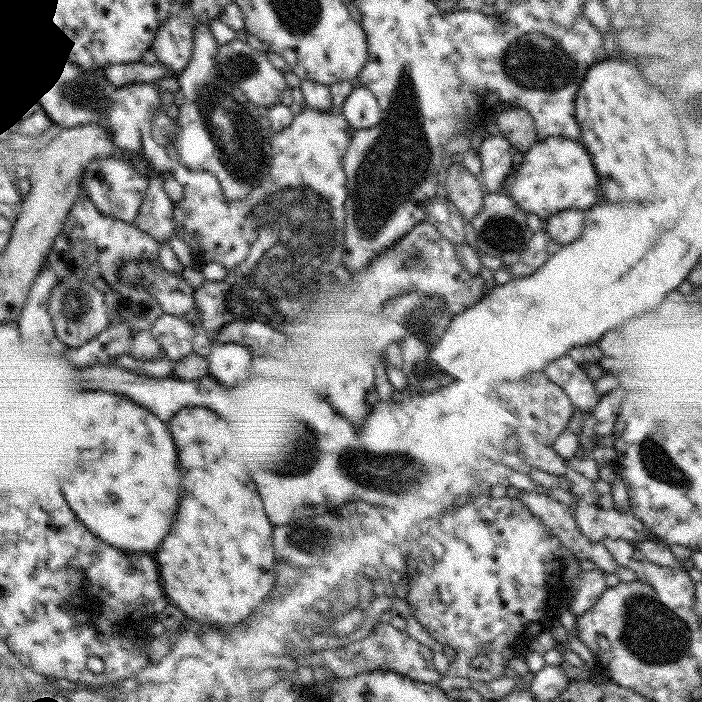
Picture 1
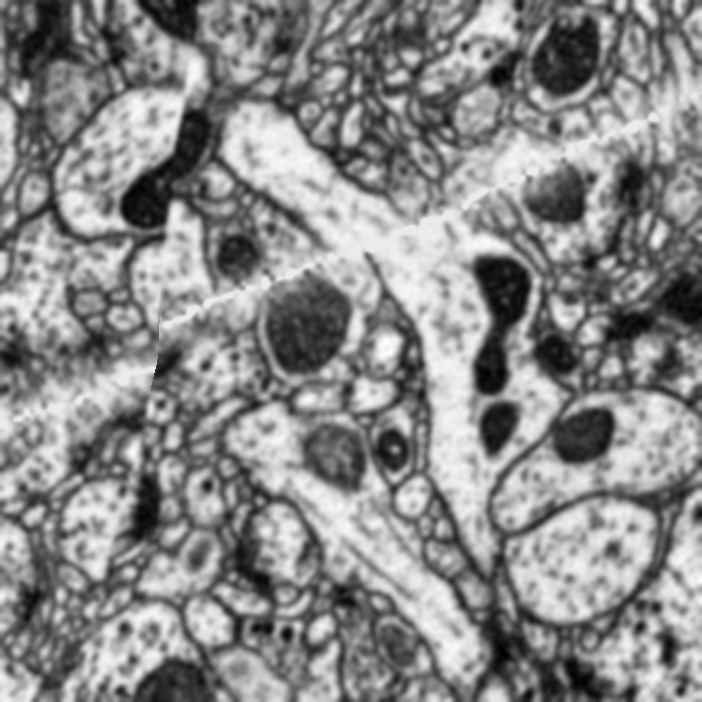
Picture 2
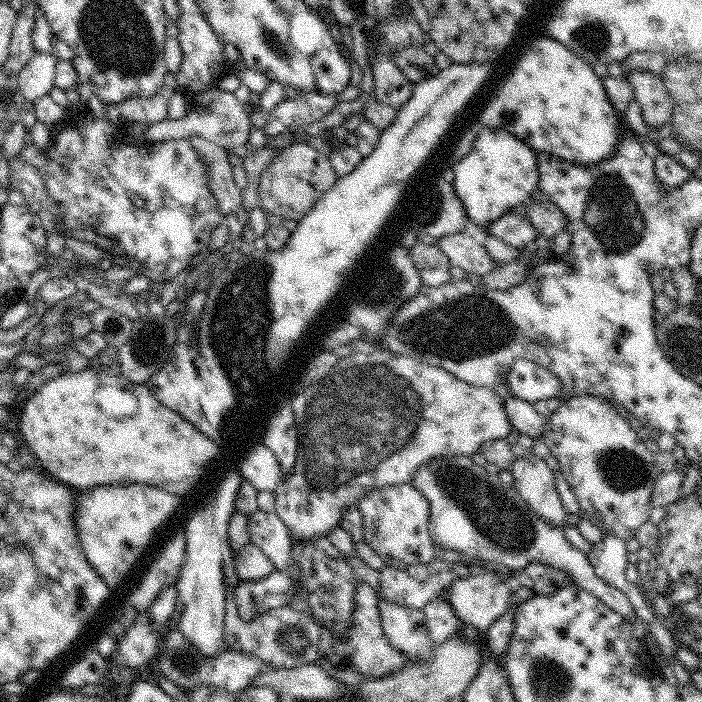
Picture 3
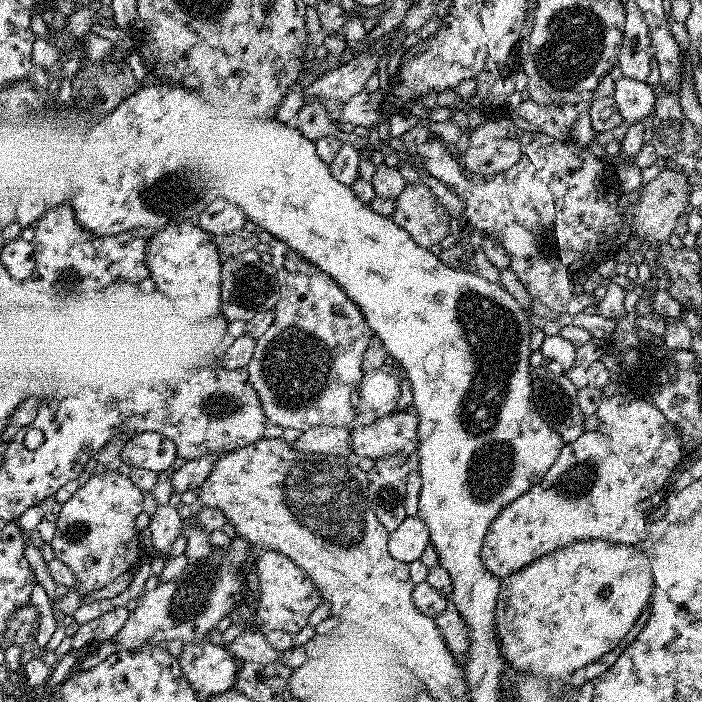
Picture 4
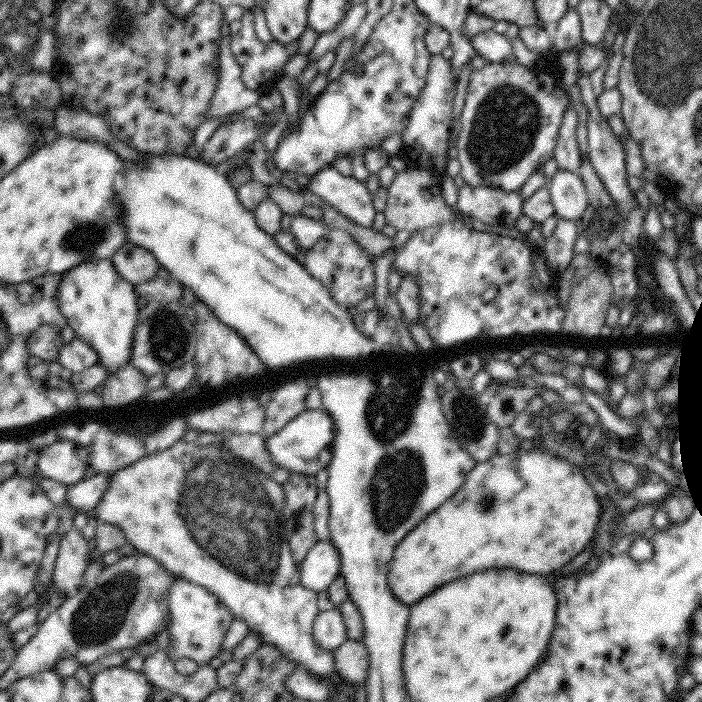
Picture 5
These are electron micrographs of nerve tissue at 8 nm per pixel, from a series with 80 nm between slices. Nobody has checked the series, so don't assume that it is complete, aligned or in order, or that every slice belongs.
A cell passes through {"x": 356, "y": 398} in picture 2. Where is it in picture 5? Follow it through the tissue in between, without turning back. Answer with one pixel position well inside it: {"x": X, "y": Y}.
{"x": 306, "y": 445}

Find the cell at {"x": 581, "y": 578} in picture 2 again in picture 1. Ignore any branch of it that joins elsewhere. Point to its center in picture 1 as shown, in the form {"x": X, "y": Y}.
{"x": 115, "y": 463}

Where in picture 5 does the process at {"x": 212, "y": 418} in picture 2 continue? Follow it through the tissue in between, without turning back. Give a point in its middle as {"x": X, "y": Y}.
{"x": 82, "y": 497}

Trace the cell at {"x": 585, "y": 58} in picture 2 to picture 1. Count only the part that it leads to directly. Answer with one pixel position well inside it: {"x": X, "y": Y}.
{"x": 666, "y": 643}

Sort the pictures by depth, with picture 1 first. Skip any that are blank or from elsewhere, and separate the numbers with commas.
1, 3, 5, 4, 2

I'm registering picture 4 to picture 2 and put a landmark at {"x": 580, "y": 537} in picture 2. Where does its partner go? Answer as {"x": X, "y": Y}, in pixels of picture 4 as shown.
{"x": 571, "y": 580}

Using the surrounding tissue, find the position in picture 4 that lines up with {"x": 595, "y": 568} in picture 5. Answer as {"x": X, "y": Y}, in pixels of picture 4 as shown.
{"x": 675, "y": 505}

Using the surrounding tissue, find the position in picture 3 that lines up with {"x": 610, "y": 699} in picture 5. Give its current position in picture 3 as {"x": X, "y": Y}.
{"x": 21, "y": 608}

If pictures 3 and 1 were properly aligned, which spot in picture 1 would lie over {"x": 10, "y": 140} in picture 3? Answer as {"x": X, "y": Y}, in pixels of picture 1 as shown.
{"x": 493, "y": 688}

